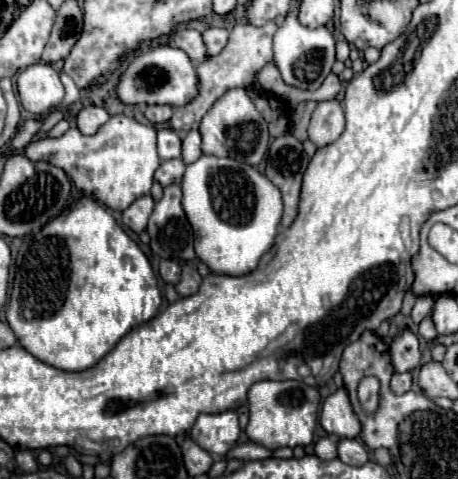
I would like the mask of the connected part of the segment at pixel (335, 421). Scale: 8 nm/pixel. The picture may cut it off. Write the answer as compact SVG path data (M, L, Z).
M345 389L329 395L321 407L321 426L327 433L337 433L341 439L359 437L359 419L351 409Z

